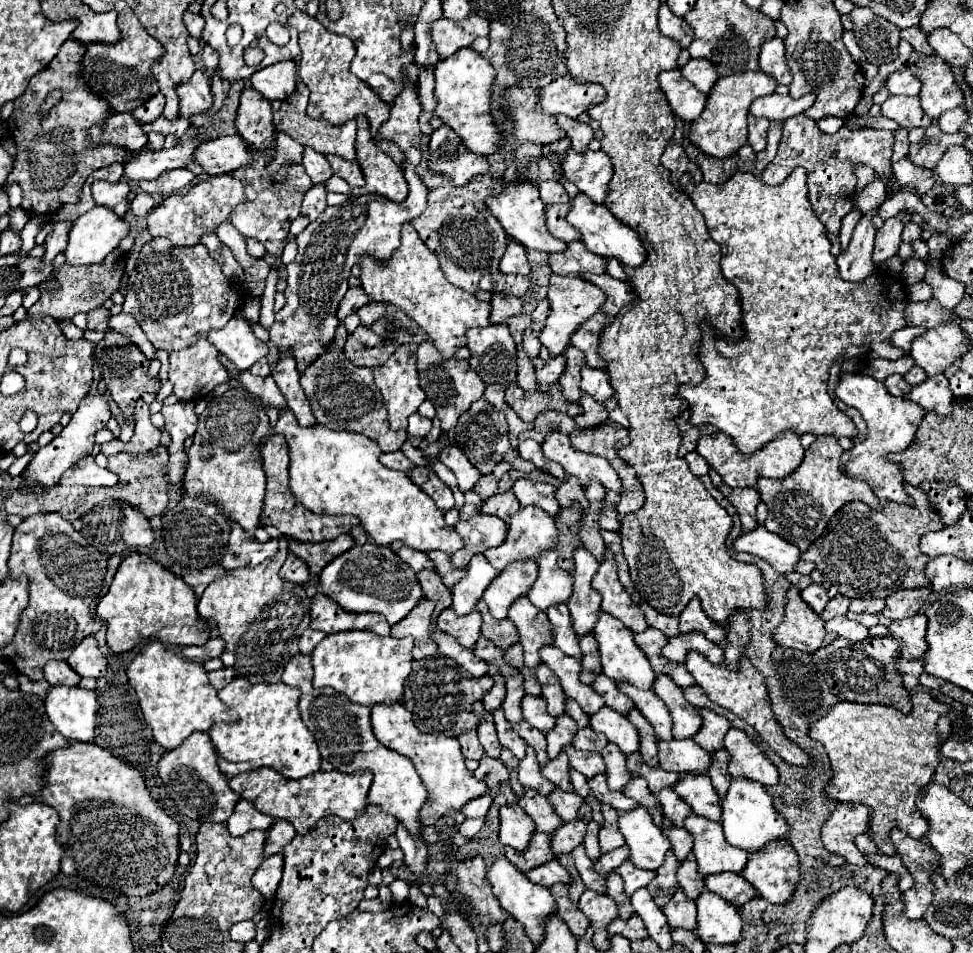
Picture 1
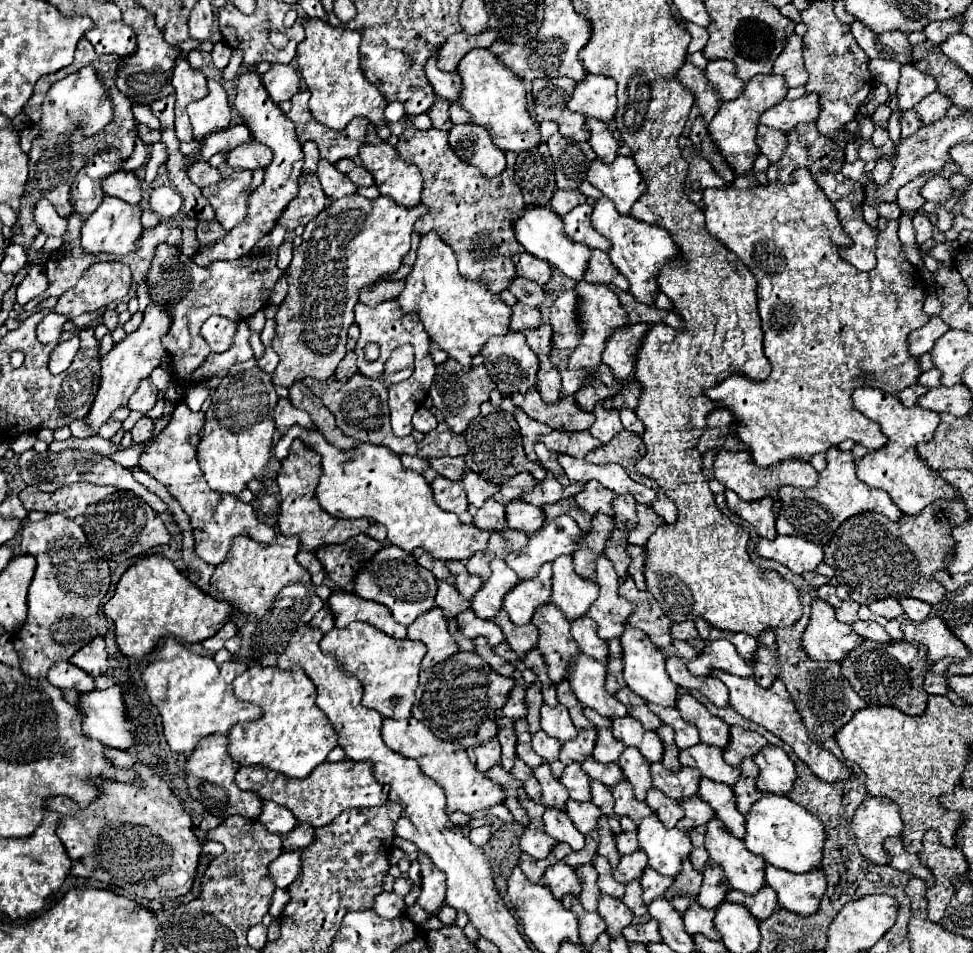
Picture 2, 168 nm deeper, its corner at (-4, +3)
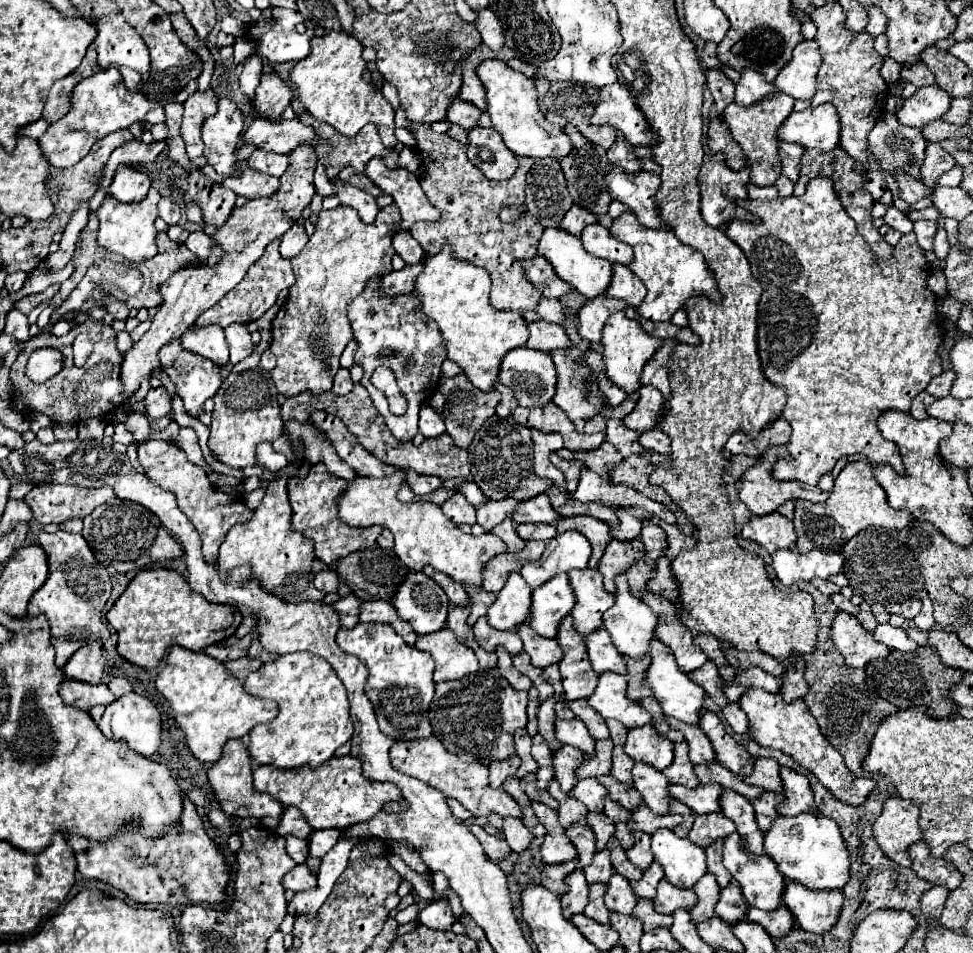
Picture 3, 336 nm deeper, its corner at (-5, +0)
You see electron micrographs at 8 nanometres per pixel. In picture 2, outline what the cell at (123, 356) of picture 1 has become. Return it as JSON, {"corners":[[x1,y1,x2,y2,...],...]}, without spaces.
{"corners":[[144,378,144,380,138,384,136,392,130,396,128,408,130,408,132,412,142,412,142,414,146,414,150,408,154,408,154,404,156,404,156,400,158,400,156,392,158,392,158,388,150,382,150,378]]}

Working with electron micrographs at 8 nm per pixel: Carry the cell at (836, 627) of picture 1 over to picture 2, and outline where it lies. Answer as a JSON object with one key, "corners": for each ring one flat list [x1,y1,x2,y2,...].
{"corners":[[856,620,856,622,852,624,852,630,854,630,856,634,860,634,862,638,868,638,868,640,876,640,876,642,888,642,888,640,892,640,880,624,868,622,868,620,866,620,866,622]]}

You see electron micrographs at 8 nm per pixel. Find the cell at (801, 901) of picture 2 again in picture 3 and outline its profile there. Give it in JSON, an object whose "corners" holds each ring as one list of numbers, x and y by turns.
{"corners":[[789,883,783,895,785,905,795,917,799,929,825,935,833,929,841,915,843,893,841,891,805,891,799,883]]}

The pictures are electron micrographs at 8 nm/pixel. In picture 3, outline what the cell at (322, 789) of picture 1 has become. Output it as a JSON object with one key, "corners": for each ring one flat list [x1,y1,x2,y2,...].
{"corners":[[351,755,331,757,317,769,297,767,297,769,277,769,273,765,261,765,253,769,253,785,257,791,269,793,279,799,285,807,297,807,303,811,305,819,313,829,345,829,349,825,361,823,377,815,387,801,401,801,401,793,391,783,369,781,361,775,361,761]]}

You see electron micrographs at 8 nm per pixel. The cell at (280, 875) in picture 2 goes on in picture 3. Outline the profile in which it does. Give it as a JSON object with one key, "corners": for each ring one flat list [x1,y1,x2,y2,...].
{"corners":[[297,865,293,871,289,871,289,875,285,875,283,887,291,889,291,891,315,889,317,887,317,875,307,865]]}

